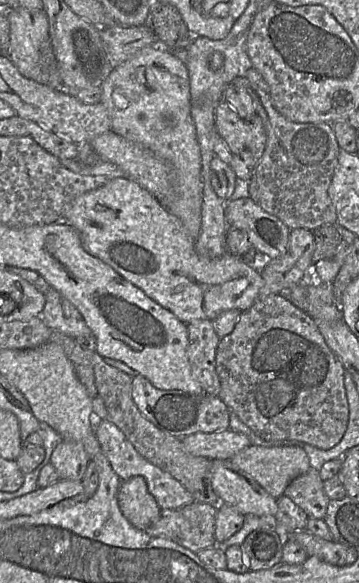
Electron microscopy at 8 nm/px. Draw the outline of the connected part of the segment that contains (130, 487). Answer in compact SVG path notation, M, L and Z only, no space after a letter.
M142 476L121 481L117 499L124 517L139 530L147 531L159 518L161 509Z

